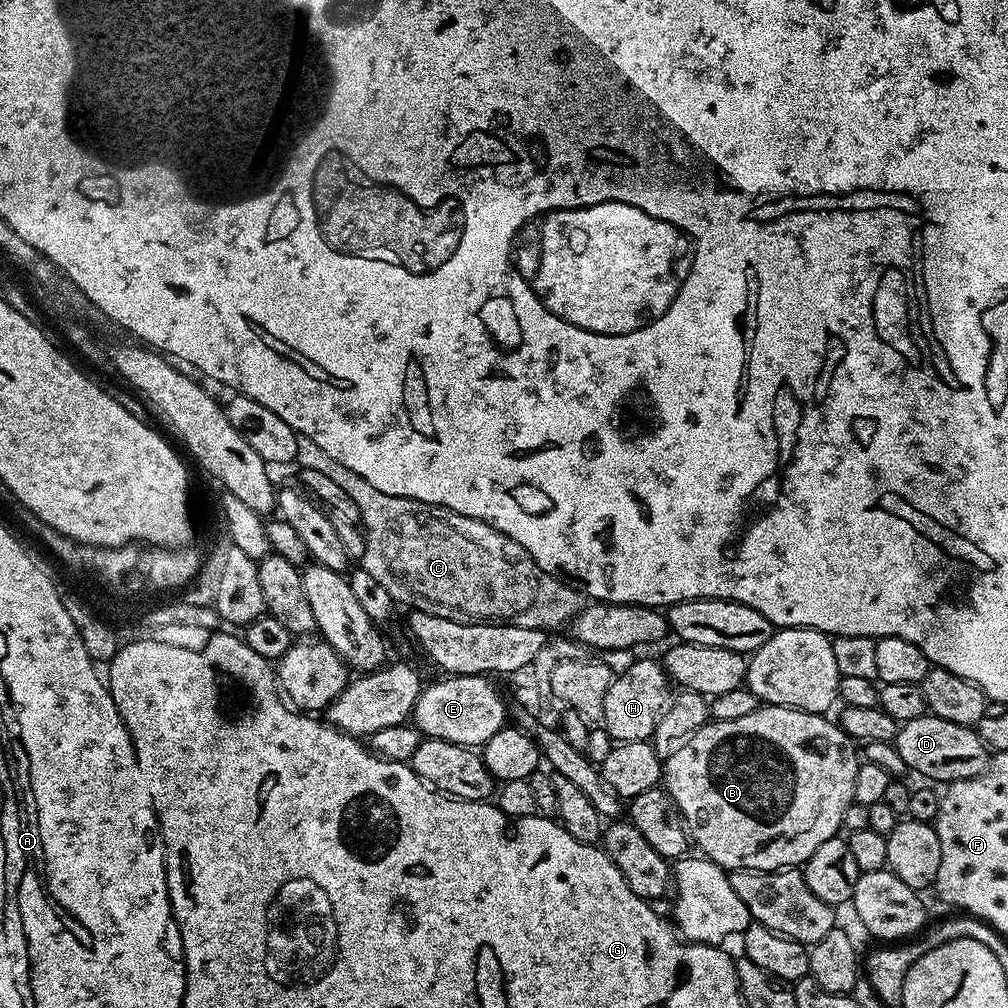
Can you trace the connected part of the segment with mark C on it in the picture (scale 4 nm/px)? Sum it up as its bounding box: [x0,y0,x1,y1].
[295,435,582,630]

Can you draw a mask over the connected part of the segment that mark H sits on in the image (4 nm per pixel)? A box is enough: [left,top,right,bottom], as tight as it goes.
[602,659,670,742]

